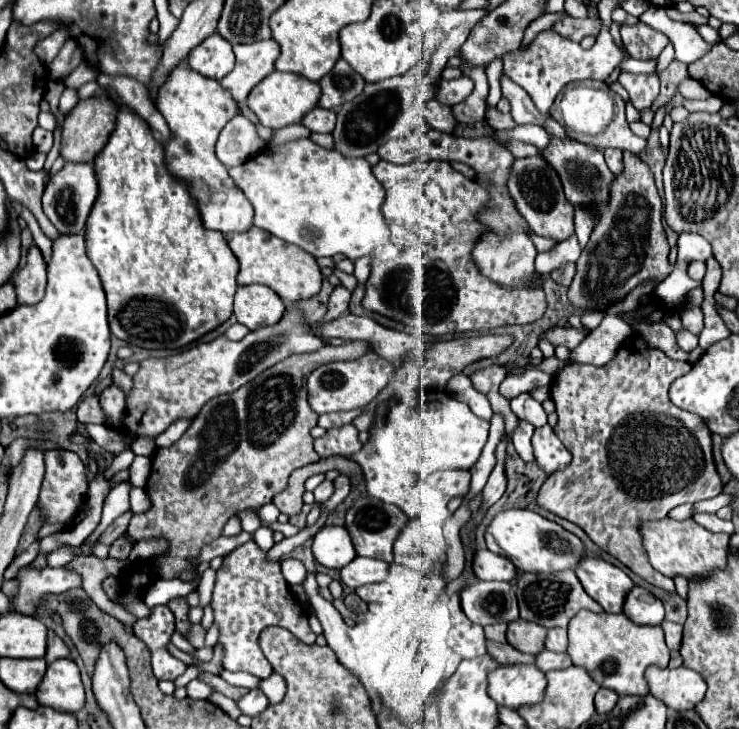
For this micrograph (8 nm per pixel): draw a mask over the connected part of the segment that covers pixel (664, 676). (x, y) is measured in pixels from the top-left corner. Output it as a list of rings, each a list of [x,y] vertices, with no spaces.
[[[647,667],[645,679],[649,683],[651,695],[661,699],[669,709],[687,711],[693,709],[705,697],[707,685],[703,677],[687,667],[677,669],[661,669],[661,667]]]

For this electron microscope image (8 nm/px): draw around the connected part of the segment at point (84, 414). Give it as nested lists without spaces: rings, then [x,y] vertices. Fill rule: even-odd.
[[[85,397],[81,403],[79,403],[79,409],[77,409],[77,419],[79,423],[87,425],[87,423],[105,423],[105,413],[101,411],[101,405],[99,405],[99,399],[97,397]]]

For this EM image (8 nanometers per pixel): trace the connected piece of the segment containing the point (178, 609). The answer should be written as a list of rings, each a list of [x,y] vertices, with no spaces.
[[[175,599],[169,603],[169,609],[173,611],[175,615],[175,625],[177,625],[177,631],[181,635],[187,633],[187,629],[191,627],[191,623],[187,621],[187,613],[189,613],[189,607],[187,607],[187,601],[185,599]]]

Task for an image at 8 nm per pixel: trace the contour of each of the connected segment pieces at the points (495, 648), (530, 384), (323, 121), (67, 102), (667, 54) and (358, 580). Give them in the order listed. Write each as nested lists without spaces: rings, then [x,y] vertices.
[[[487,639],[487,655],[491,659],[497,659],[497,663],[503,663],[503,665],[533,663],[533,655],[521,653],[521,651],[513,649],[511,645],[507,645],[507,643],[495,643],[495,641],[489,641],[489,639]]]
[[[525,369],[523,373],[509,373],[501,383],[501,395],[505,399],[513,399],[523,391],[531,391],[533,387],[549,385],[551,377],[541,369]]]
[[[315,107],[303,117],[303,125],[313,133],[331,133],[335,127],[335,111]]]
[[[65,87],[65,91],[61,93],[61,103],[59,103],[59,109],[63,111],[63,113],[69,113],[75,105],[77,105],[77,89],[73,89],[73,87]]]
[[[671,42],[665,47],[663,52],[659,55],[658,59],[658,65],[657,65],[657,73],[661,73],[663,70],[665,70],[668,65],[673,61],[674,59],[674,47]]]
[[[355,557],[349,565],[341,569],[341,581],[347,587],[357,589],[361,585],[385,581],[387,573],[389,573],[389,563],[379,559],[369,559],[369,557]]]

